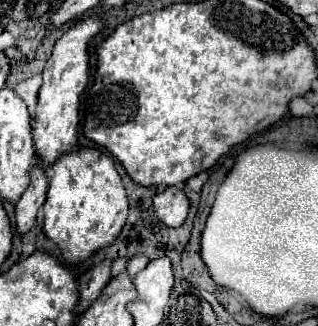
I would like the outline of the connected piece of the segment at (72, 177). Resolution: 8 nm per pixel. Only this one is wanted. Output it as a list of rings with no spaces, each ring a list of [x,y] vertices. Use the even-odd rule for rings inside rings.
[[[76,148],[52,166],[44,204],[44,234],[60,248],[66,264],[80,264],[100,248],[110,246],[128,218],[128,198],[114,160],[94,148]]]

